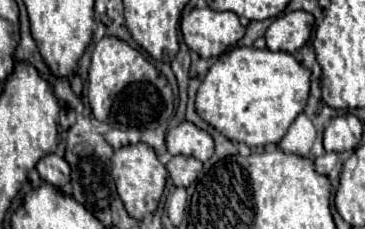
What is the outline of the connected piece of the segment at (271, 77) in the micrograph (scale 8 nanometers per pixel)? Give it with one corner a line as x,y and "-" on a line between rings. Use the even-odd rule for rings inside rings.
234,47
220,55
208,69
196,93
196,113
216,131
234,143
246,143
250,149
280,143
292,119
306,107
310,91
310,71
304,69
290,53

